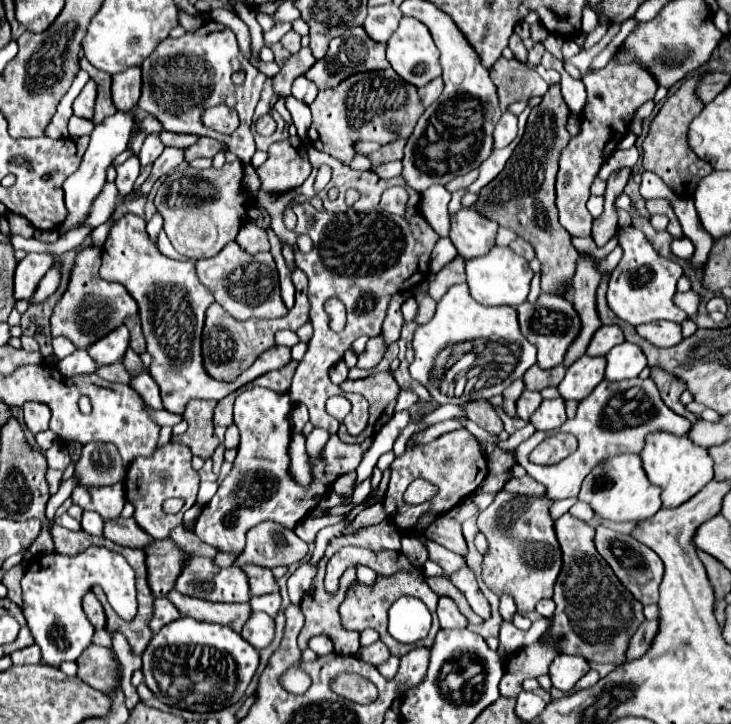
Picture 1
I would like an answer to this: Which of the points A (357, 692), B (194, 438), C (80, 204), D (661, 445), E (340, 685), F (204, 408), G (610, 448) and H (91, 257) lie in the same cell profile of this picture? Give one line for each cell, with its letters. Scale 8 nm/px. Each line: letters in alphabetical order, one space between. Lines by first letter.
A E
B F
C
D
G
H

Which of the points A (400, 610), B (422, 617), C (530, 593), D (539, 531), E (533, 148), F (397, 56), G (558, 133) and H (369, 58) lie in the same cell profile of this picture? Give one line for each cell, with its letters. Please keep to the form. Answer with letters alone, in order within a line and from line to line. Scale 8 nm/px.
A B
C D
E G
F
H

